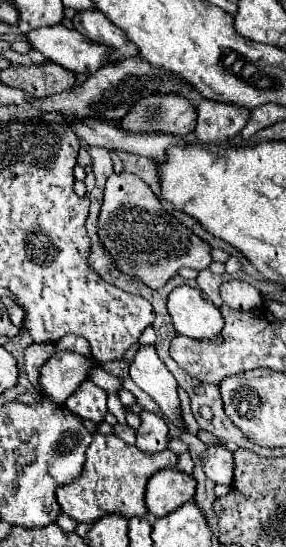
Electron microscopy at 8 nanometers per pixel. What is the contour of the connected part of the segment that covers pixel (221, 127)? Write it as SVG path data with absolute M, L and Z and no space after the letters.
M202 98L196 112L198 124L194 134L200 142L226 142L238 136L250 120L250 110L236 104L214 102L208 98Z

